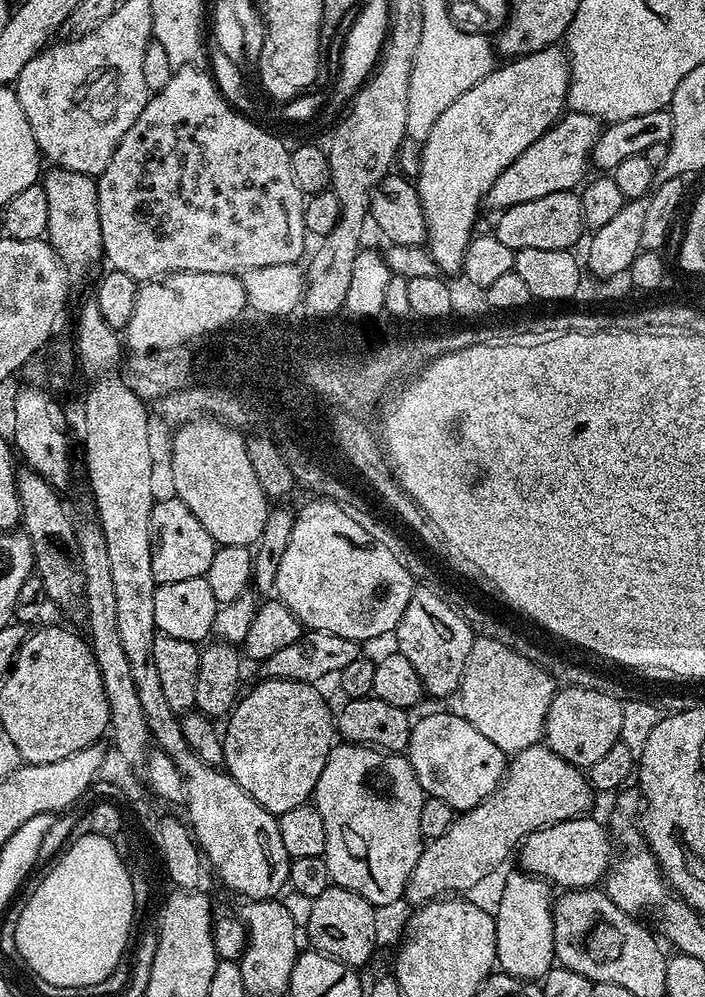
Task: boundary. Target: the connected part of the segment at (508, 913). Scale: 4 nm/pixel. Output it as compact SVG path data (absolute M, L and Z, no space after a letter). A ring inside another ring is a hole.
M523 870L516 873L504 884L500 901L494 907L496 918L496 963L499 971L514 978L539 981L548 975L557 963L554 950L554 922L552 906L554 892L547 880L530 876Z

